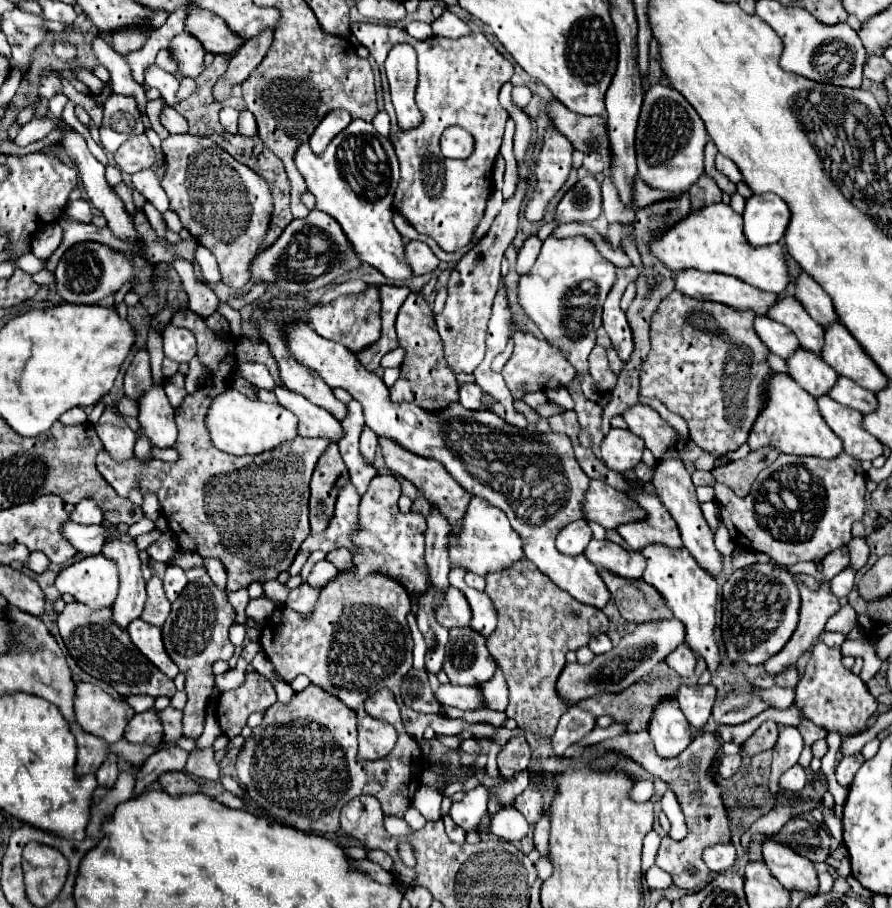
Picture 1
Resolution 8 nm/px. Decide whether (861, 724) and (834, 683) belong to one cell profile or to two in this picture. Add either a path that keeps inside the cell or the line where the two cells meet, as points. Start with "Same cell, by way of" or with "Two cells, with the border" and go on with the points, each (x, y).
Same cell, by way of (847, 723), (849, 711)

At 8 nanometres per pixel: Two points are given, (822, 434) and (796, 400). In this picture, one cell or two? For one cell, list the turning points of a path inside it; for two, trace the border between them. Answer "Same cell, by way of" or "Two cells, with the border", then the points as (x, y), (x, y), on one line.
Same cell, by way of (823, 430), (794, 411)

